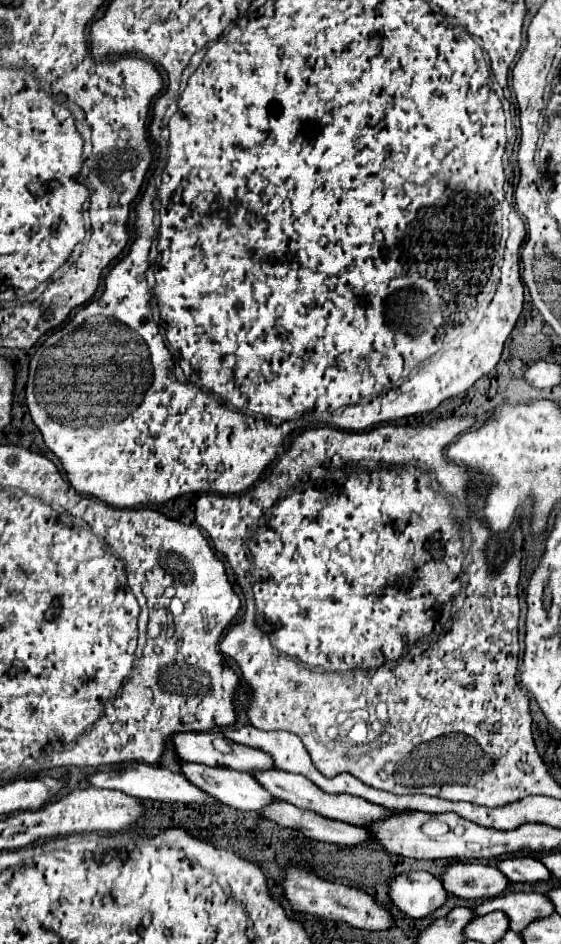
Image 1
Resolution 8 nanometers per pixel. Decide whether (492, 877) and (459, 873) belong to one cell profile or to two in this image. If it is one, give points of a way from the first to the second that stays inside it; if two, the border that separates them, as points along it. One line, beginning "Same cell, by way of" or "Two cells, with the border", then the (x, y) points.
Same cell, by way of (476, 872)

